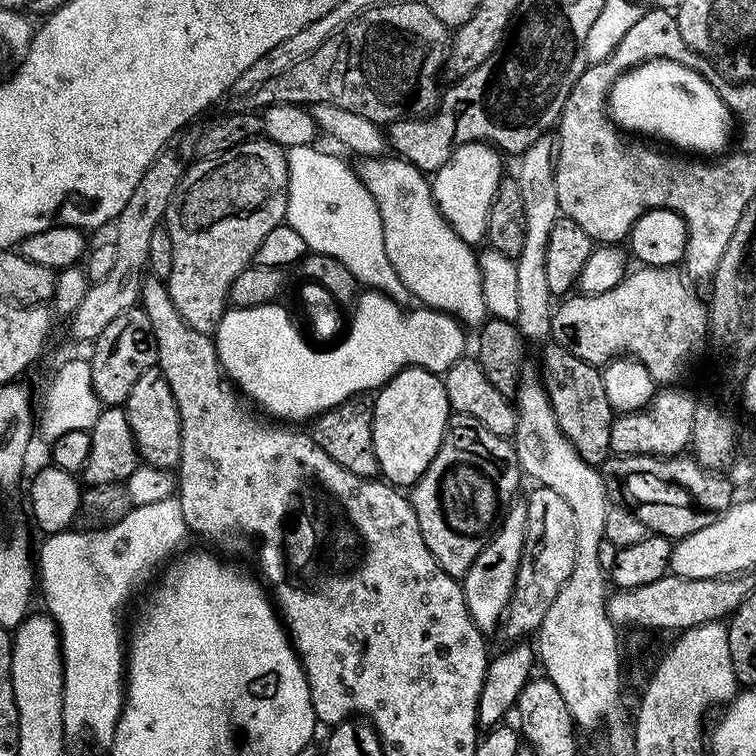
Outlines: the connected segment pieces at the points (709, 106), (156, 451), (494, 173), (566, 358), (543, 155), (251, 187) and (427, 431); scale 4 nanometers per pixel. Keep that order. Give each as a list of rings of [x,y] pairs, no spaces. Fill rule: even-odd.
[[[648,60],[623,72],[608,91],[606,111],[625,133],[665,140],[676,147],[673,149],[688,154],[723,153],[729,147],[728,139],[734,136],[733,114],[714,85],[701,72],[673,60]]]
[[[159,367],[146,370],[146,374],[142,374],[138,382],[134,382],[134,390],[130,390],[122,407],[130,422],[130,430],[134,434],[136,451],[139,452],[141,461],[151,464],[153,468],[175,469],[182,454],[178,402],[174,402],[174,392],[170,390],[170,382],[166,382]]]
[[[477,142],[475,144],[458,144],[450,154],[450,158],[431,177],[433,200],[438,210],[446,218],[446,222],[466,243],[476,246],[488,235],[488,219],[494,198],[500,193],[500,182],[505,179],[504,164],[501,153],[491,144]]]
[[[552,342],[548,346],[544,352],[542,383],[554,406],[558,426],[587,464],[599,466],[612,452],[610,426],[614,419],[610,398],[606,398],[606,386],[601,369],[578,358],[561,344]]]
[[[551,139],[534,142],[534,146],[519,153],[520,169],[514,172],[514,179],[522,190],[522,202],[526,202],[526,242],[522,242],[522,254],[515,257],[518,270],[518,318],[514,321],[525,341],[547,341],[552,334],[554,297],[546,282],[546,246],[550,232],[562,213],[558,206],[556,185],[556,154]]]
[[[249,138],[226,150],[223,156],[200,158],[192,163],[196,164],[189,163],[185,167],[184,177],[168,204],[166,227],[174,246],[174,270],[170,270],[166,283],[174,310],[178,310],[194,330],[212,334],[229,307],[228,295],[234,278],[255,261],[262,238],[266,238],[274,226],[285,223],[288,215],[288,153],[273,140]]]
[[[413,366],[390,378],[372,400],[374,454],[378,454],[380,476],[393,486],[417,484],[438,454],[449,423],[446,386],[437,373]]]

